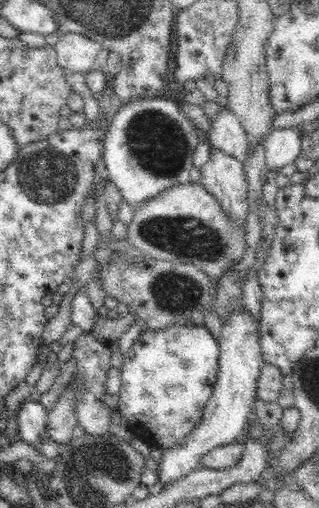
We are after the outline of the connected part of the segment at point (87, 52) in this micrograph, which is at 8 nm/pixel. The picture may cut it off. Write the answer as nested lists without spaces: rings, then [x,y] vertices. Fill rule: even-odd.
[[[58,33],[55,44],[57,64],[74,73],[88,73],[96,69],[96,57],[102,47],[92,39],[77,33]]]

